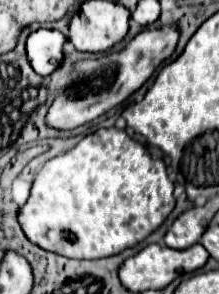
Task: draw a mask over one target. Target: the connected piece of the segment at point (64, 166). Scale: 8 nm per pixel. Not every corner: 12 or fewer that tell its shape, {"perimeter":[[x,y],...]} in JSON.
{"perimeter":[[99,130],[17,212],[67,258],[119,254],[174,209],[165,162]]}

